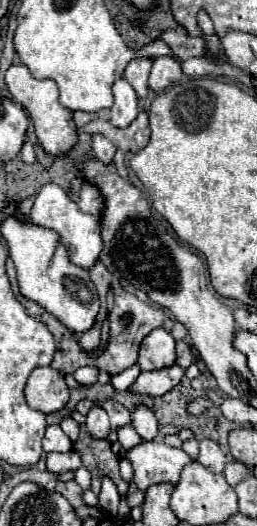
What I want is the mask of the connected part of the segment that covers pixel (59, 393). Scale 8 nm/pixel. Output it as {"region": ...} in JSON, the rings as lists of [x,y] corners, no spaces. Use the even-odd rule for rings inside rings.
{"region":[[[51,366],[35,368],[25,386],[27,404],[43,414],[59,412],[69,402],[69,388],[65,376]]]}

